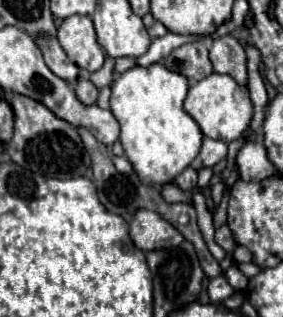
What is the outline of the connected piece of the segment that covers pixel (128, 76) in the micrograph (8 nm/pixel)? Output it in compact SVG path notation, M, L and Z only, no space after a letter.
M156 63L150 67L132 67L112 83L110 111L120 123L120 143L126 159L142 183L166 185L186 169L202 145L202 131L182 109L188 93L188 79Z

